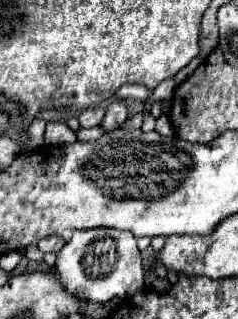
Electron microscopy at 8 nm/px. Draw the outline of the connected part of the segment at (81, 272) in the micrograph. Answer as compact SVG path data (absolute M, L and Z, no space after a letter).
M90 229L76 231L72 239L58 251L54 265L66 291L86 301L106 303L112 297L132 297L144 289L144 267L136 237L130 231L118 229Z

